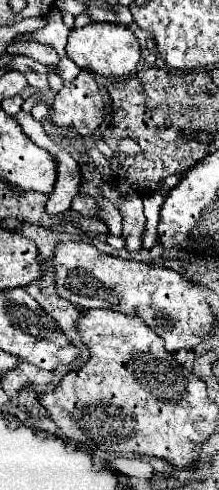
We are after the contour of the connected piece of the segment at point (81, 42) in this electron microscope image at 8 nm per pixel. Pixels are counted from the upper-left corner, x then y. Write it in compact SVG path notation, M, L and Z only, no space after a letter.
M87 24L83 28L75 28L69 34L69 42L67 42L67 56L83 70L89 70L93 74L101 74L101 76L125 76L131 74L141 58L141 50L139 50L139 42L135 38L135 34L123 26L123 24Z

